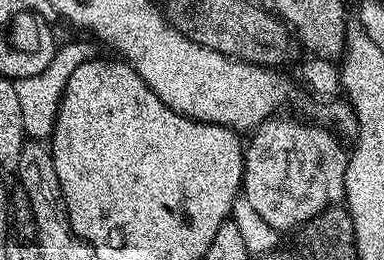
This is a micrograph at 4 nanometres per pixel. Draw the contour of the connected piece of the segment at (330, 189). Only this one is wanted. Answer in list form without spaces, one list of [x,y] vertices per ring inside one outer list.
[[[274,115],[252,130],[253,138],[244,146],[243,199],[273,229],[297,231],[325,209],[344,202],[349,153],[337,142],[338,134],[324,124],[308,125],[285,116]]]

